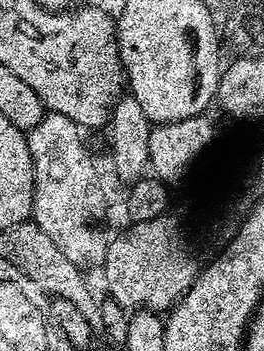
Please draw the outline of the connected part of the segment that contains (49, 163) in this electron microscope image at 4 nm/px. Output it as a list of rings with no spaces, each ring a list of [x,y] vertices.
[[[46,111],[34,128],[28,129],[27,139],[33,163],[33,211],[31,220],[37,224],[63,250],[68,261],[82,270],[89,270],[92,264],[101,266],[109,240],[105,236],[105,192],[101,189],[101,176],[85,149],[81,125],[71,122],[71,118],[63,118],[63,114]]]

